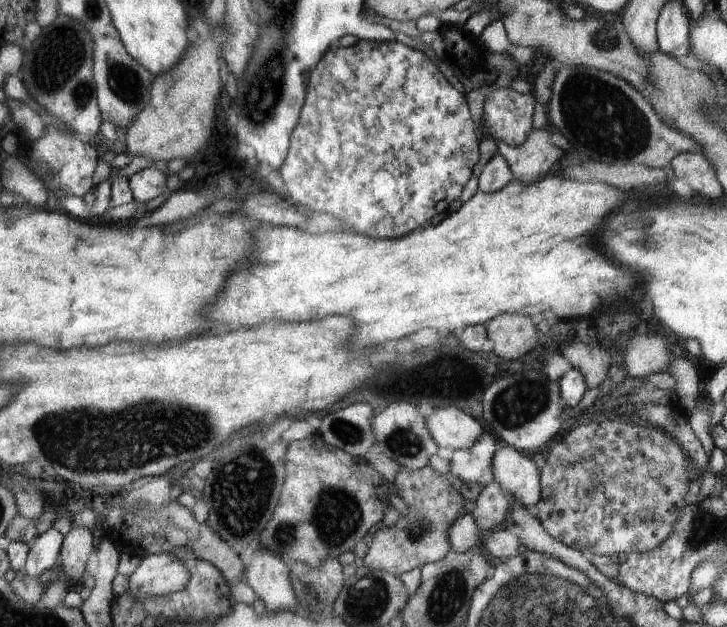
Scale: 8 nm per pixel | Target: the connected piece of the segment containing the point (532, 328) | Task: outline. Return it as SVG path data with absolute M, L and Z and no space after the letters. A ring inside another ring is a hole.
M496 316L486 324L488 338L492 342L492 352L502 360L516 360L528 354L538 344L538 329L536 324L526 316Z

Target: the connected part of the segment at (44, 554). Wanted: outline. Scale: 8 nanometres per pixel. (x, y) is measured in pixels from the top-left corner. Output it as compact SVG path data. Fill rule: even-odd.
M54 527L38 535L32 548L29 548L24 572L39 578L44 572L48 573L48 570L56 567L62 543L63 535Z

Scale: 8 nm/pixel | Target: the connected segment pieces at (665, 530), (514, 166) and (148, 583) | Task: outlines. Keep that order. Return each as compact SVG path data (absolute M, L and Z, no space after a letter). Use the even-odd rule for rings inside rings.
M620 418L589 423L572 430L560 442L550 444L550 452L546 456L546 464L540 469L541 496L538 504L536 504L538 507L538 519L540 519L540 524L542 524L544 530L552 538L581 553L589 550L594 556L600 555L610 558L613 554L618 554L619 556L619 554L629 555L632 552L652 552L654 548L664 544L664 540L668 540L668 536L672 532L672 526L676 524L676 520L681 516L682 508L690 504L692 498L688 497L688 494L690 494L690 484L688 482L690 482L691 475L693 474L695 474L695 471L693 471L690 465L688 456L680 448L680 444L676 444L676 440L672 440L672 436L668 436L660 428L654 428L654 426L634 426L634 424L624 422Z
M534 130L528 136L528 140L518 148L512 148L507 144L498 145L499 154L508 163L515 180L522 184L532 184L540 180L540 176L546 176L546 172L558 162L562 156L562 150L558 150L554 144L548 142L548 130Z
M171 549L141 559L136 572L129 576L128 591L134 600L160 598L184 590L188 580L187 565Z

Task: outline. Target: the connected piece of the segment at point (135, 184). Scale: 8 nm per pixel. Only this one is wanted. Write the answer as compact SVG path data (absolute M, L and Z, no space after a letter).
M155 167L136 172L129 178L133 198L142 203L167 194L166 179L167 177Z

